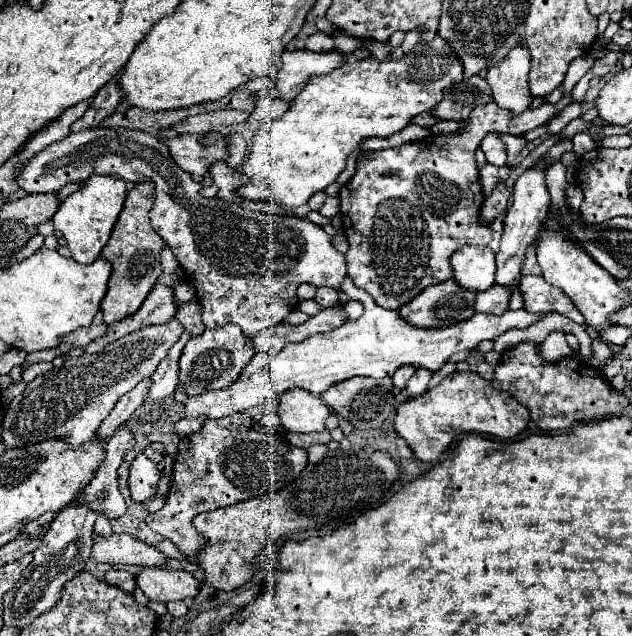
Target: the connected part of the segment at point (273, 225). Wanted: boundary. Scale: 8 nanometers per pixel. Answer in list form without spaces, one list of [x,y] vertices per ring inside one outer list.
[[[96,127],[80,133],[70,133],[66,139],[48,145],[28,161],[28,165],[18,175],[18,187],[28,195],[56,193],[66,183],[86,181],[90,175],[114,175],[134,183],[146,179],[154,181],[156,201],[150,211],[154,231],[166,241],[166,245],[186,271],[186,281],[196,289],[196,297],[202,303],[204,325],[210,329],[234,323],[242,327],[246,337],[254,337],[256,333],[282,323],[294,311],[294,307],[298,305],[296,289],[300,283],[340,289],[340,283],[346,277],[346,257],[334,249],[332,237],[320,225],[314,225],[308,219],[300,217],[274,217],[266,213],[252,213],[220,197],[202,197],[201,183],[192,181],[190,173],[182,171],[174,163],[168,147],[158,137],[144,131]]]

